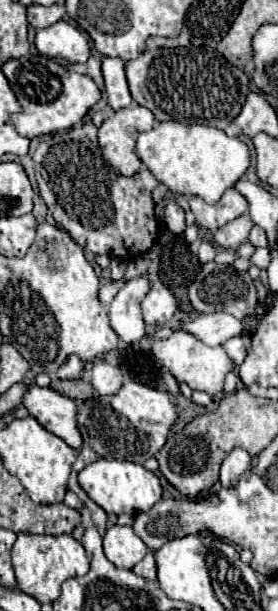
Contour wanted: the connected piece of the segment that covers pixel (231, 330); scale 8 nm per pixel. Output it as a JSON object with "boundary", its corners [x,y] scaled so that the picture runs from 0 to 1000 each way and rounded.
{"boundary":[[[766,512],[766,516],[701,516],[694,522],[658,525],[658,542],[694,545],[745,565],[802,565],[831,552],[853,552],[881,542],[874,525],[845,522],[817,512]]]}

